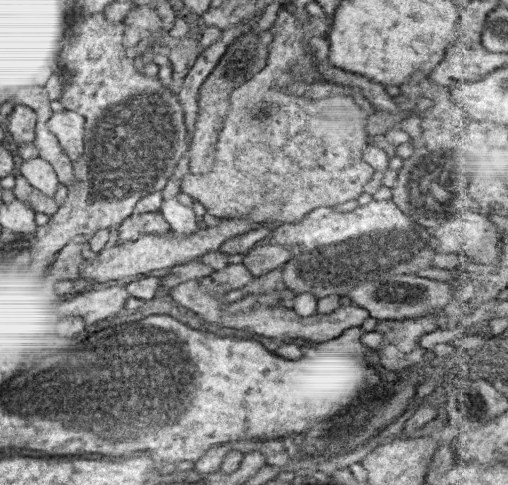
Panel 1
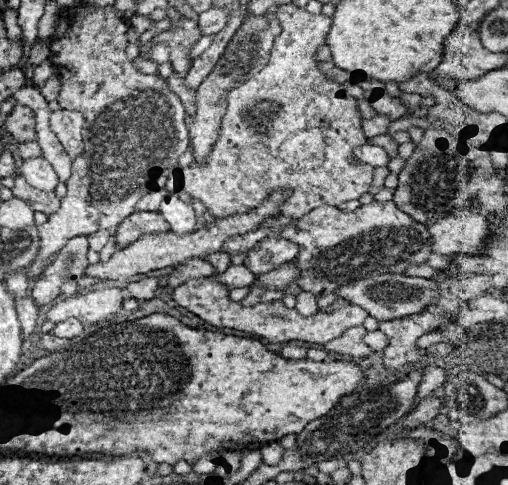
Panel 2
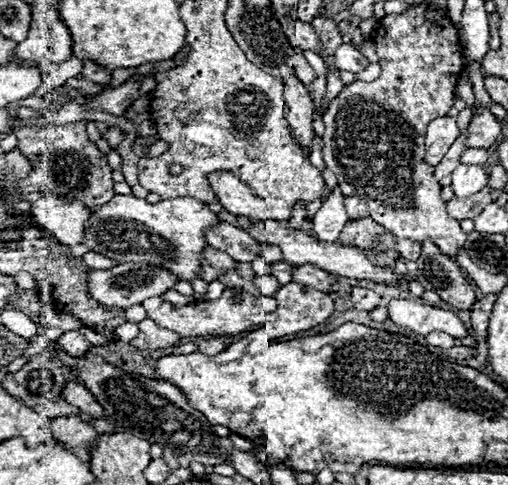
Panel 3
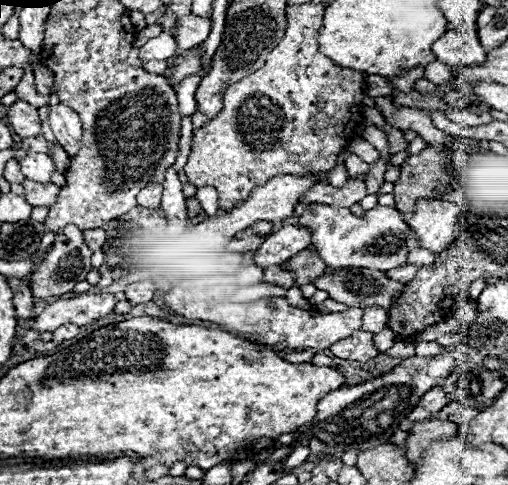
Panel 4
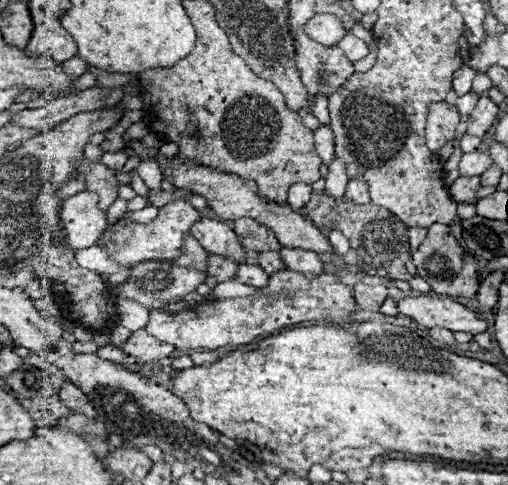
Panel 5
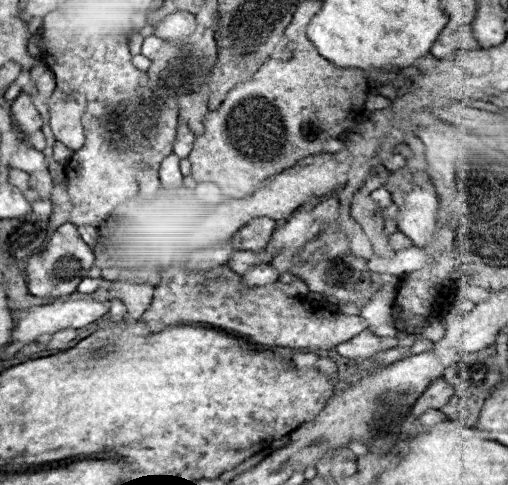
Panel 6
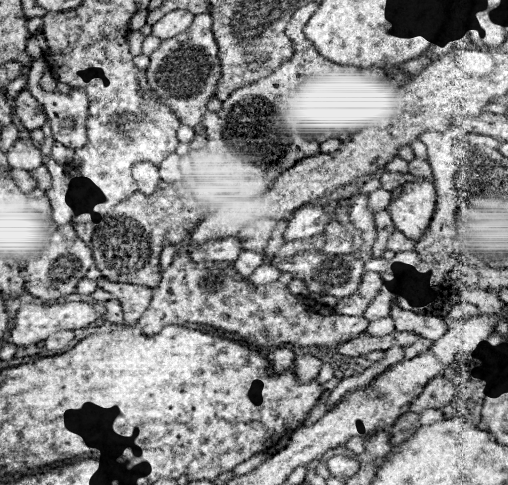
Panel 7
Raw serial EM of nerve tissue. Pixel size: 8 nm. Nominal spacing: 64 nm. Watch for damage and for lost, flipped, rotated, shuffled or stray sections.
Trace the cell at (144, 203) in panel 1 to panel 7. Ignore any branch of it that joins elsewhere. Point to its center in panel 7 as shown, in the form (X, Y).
(146, 175)

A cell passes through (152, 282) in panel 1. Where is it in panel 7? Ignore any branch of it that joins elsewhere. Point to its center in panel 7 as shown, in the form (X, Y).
(135, 300)

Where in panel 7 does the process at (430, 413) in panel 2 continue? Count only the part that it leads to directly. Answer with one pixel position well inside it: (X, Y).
(438, 393)

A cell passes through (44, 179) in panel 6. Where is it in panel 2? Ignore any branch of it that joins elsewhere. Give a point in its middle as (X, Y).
(48, 202)

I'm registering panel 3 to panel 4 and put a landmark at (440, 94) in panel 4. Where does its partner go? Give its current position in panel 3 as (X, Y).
(68, 85)

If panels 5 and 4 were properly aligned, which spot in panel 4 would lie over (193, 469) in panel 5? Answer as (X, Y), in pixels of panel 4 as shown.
(314, 469)

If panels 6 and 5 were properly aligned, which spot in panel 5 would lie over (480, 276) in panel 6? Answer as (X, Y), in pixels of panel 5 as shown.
(27, 276)

